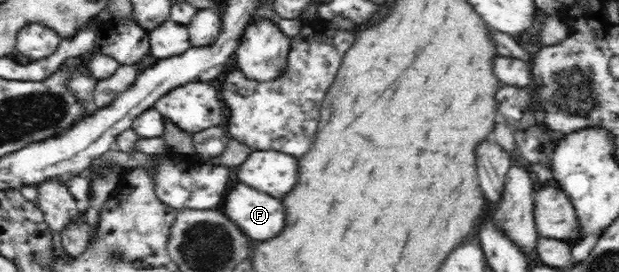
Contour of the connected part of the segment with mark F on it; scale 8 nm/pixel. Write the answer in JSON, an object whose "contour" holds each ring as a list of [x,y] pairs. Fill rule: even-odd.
{"contour":[[[235,185],[223,199],[223,213],[251,239],[271,239],[285,225],[281,201],[267,193],[259,193],[247,185]]]}

